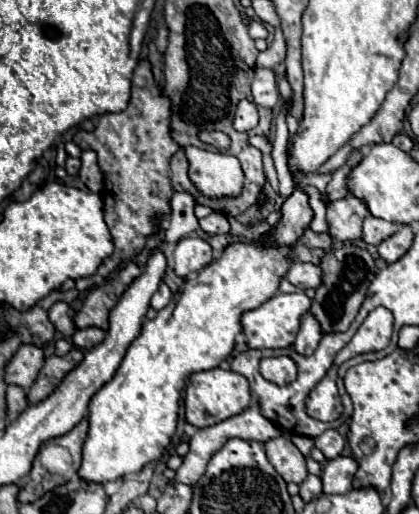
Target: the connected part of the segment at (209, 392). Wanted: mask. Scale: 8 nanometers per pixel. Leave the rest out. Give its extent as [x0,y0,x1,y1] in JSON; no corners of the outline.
[185,369,251,427]

